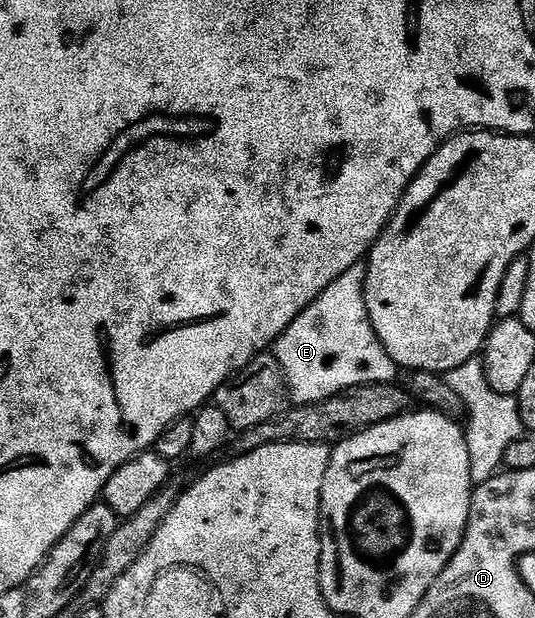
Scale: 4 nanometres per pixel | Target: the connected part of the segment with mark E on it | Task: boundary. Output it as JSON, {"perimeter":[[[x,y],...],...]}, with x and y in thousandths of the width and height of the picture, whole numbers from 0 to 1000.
{"perimeter":[[[684,427],[658,430],[591,489],[578,492],[546,523],[527,536],[527,542],[508,558],[508,574],[520,581],[535,607],[535,626],[542,629],[542,646],[551,655],[594,654],[654,628],[682,621],[735,621],[746,612],[748,597],[736,581],[718,566],[695,521],[688,515],[684,494]]]}

